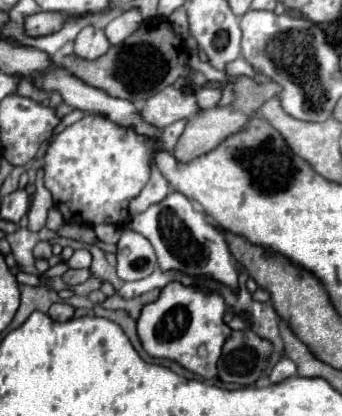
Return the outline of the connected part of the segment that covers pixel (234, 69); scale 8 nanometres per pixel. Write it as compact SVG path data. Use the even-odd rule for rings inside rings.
M238 57L238 59L232 61L232 63L228 63L224 71L226 71L226 75L230 75L230 77L240 77L240 75L254 77L254 75L256 75L256 71L254 71L242 57Z

